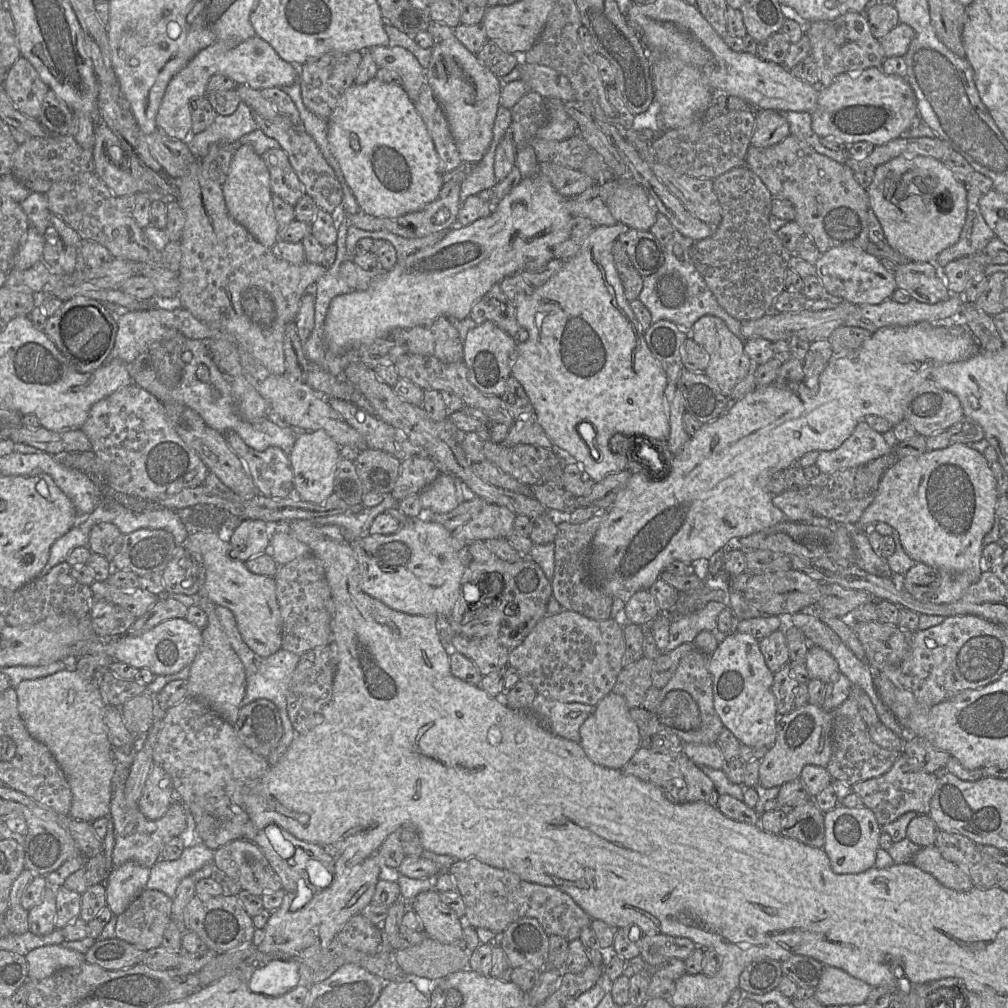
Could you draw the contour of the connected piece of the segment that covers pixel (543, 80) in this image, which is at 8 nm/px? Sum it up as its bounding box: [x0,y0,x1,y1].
[518,61,576,102]

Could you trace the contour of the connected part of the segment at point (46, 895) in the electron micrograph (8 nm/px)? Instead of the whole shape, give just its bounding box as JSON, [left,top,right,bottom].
[28,884,56,936]

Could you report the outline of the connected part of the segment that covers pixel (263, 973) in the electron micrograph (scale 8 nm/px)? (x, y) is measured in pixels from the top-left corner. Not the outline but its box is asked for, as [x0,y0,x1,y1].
[248,959,299,996]

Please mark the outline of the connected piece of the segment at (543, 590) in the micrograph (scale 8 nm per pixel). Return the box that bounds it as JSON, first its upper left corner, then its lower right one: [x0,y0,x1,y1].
[441,557,552,650]

